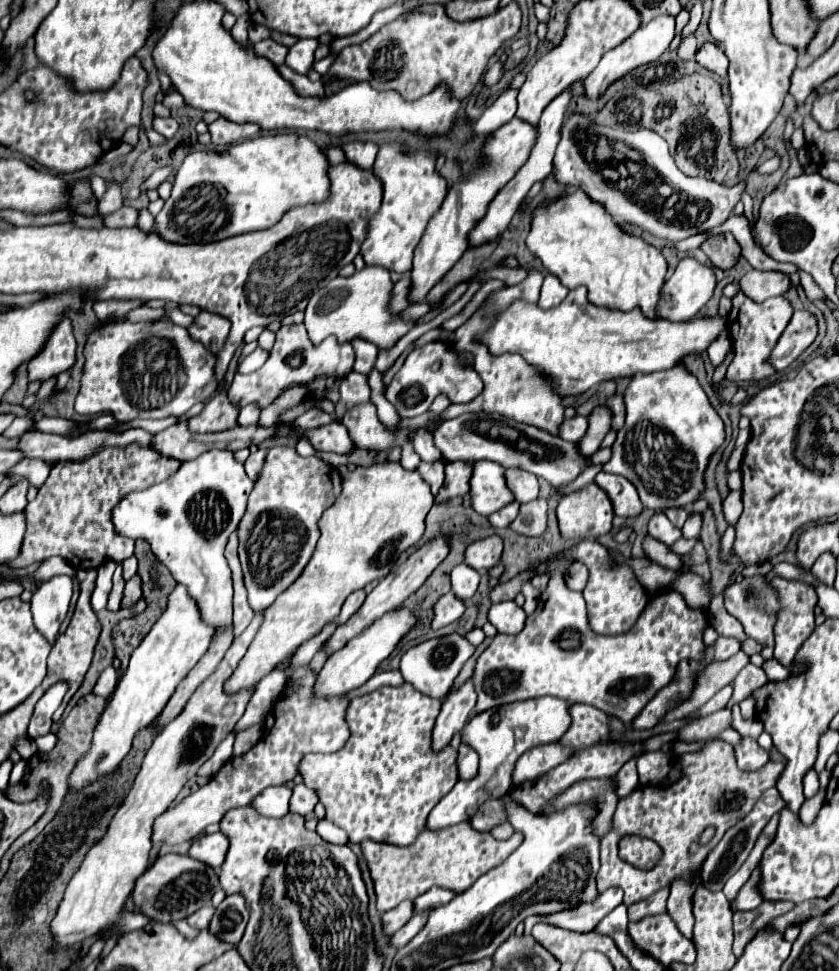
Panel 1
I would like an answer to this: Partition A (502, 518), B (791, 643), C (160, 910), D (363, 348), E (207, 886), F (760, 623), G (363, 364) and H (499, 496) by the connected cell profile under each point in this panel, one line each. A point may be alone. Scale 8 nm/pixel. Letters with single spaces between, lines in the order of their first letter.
A
B
C E
D G
F
H

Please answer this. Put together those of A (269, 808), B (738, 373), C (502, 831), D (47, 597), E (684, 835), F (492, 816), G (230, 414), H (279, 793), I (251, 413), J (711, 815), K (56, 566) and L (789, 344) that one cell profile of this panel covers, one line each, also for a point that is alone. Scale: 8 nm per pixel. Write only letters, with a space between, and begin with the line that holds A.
A H
B
C
D
E J
F
G
I
K
L

